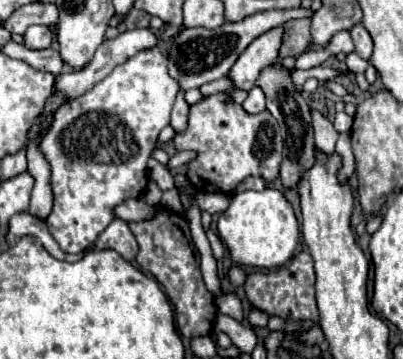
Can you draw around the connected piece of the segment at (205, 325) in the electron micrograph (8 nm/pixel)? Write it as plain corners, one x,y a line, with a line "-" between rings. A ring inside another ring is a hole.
161,209
157,217
141,223
131,223
129,227
137,237
137,243
141,249
137,255
137,263
141,265
141,269
149,271
163,285
165,295
175,307
181,335
185,339
191,339
197,335
209,335
215,321
215,305
213,305
213,295
207,291
201,277
199,253
193,245
187,219
183,219
181,215
175,215
169,209

